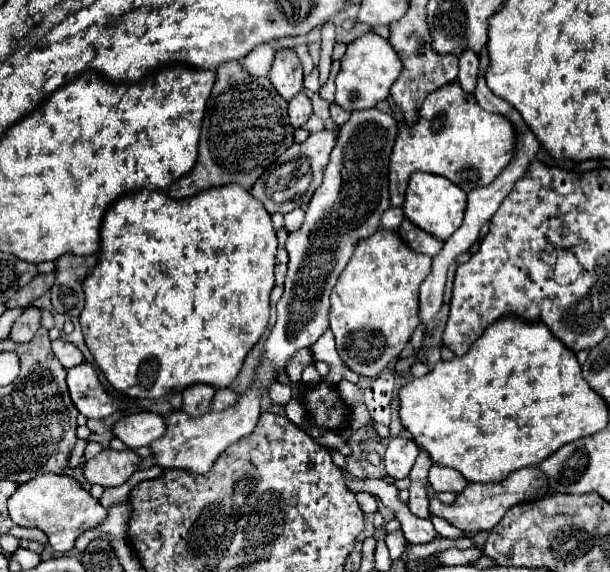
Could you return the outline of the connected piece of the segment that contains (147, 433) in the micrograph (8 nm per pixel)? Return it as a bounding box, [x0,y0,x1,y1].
[114,411,166,449]

